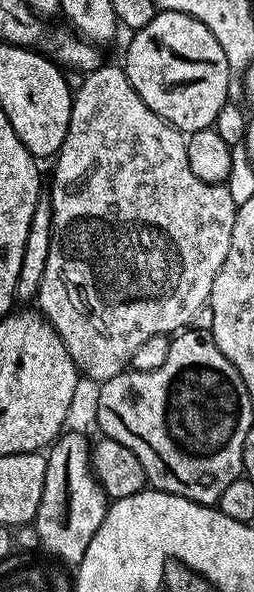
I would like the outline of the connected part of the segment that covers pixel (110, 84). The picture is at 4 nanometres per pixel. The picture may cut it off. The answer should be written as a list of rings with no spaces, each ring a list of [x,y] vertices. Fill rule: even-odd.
[[[100,66],[83,79],[86,80],[73,92],[67,136],[64,137],[63,145],[52,163],[54,180],[51,183],[49,180],[48,183],[48,198],[52,205],[52,245],[48,249],[48,265],[44,265],[44,277],[38,286],[36,307],[64,341],[79,372],[85,378],[87,375],[90,379],[105,381],[130,367],[132,353],[136,353],[136,349],[140,349],[140,345],[144,345],[148,337],[173,336],[187,325],[193,324],[190,322],[193,321],[194,314],[209,304],[212,281],[216,281],[216,273],[220,273],[220,265],[224,265],[224,257],[228,257],[238,204],[234,202],[229,186],[205,183],[200,181],[200,177],[196,177],[196,173],[192,173],[188,166],[186,135],[159,117],[152,109],[148,109],[148,105],[144,105],[140,93],[132,89],[132,81],[128,81],[121,66]]]

